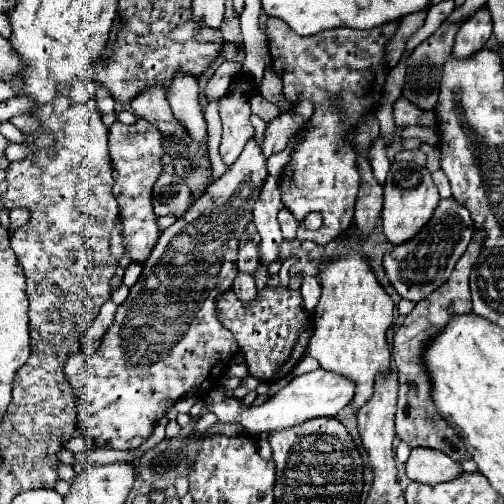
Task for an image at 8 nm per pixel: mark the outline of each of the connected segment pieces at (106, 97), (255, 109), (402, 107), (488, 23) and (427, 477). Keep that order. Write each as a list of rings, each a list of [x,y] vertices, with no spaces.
[[[103,86],[97,88],[97,104],[99,104],[99,112],[101,114],[111,114],[115,112],[115,98],[111,96],[111,92]]]
[[[261,92],[251,94],[249,104],[251,104],[251,112],[257,114],[259,118],[263,118],[265,122],[269,122],[269,120],[273,120],[273,118],[277,118],[277,116],[281,114],[281,110],[279,110],[275,104],[271,104],[269,100],[265,100],[265,98],[261,96]]]
[[[401,96],[393,106],[393,114],[395,114],[397,126],[399,128],[407,128],[407,126],[417,126],[425,112],[421,108],[417,108],[413,102],[403,100],[403,96]]]
[[[483,6],[461,24],[455,38],[455,46],[453,46],[453,56],[465,58],[481,50],[489,40],[491,32],[493,32],[493,20],[491,20],[489,8]]]
[[[413,448],[405,466],[407,478],[423,484],[447,482],[459,476],[459,472],[463,472],[461,466],[453,462],[445,452],[433,448]]]

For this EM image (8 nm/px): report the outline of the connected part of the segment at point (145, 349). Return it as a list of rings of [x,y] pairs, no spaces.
[[[253,138],[245,150],[241,152],[239,160],[219,178],[215,180],[215,184],[211,184],[211,188],[199,196],[195,200],[195,204],[181,216],[177,218],[177,222],[173,226],[169,226],[167,230],[161,232],[161,238],[159,242],[155,244],[151,256],[147,258],[147,262],[143,264],[143,272],[139,276],[139,280],[135,282],[135,286],[129,290],[129,296],[127,300],[117,308],[117,314],[115,314],[115,322],[111,324],[111,328],[107,330],[107,334],[103,336],[103,342],[101,346],[95,350],[95,354],[91,354],[85,362],[85,366],[79,370],[79,380],[81,380],[81,386],[75,390],[75,396],[77,396],[77,420],[79,420],[79,428],[83,432],[85,438],[93,440],[99,448],[115,448],[115,450],[135,450],[139,448],[145,440],[149,440],[149,436],[153,434],[153,428],[157,424],[159,418],[165,416],[167,408],[171,408],[185,392],[207,392],[211,386],[213,386],[213,376],[217,380],[217,376],[223,376],[229,362],[233,360],[233,356],[237,354],[239,346],[237,346],[237,340],[235,336],[223,328],[223,324],[219,322],[219,316],[217,316],[217,302],[219,302],[219,296],[223,296],[223,292],[231,290],[233,288],[233,282],[237,278],[237,252],[239,252],[239,244],[241,244],[241,238],[243,238],[243,232],[247,228],[247,224],[251,222],[251,212],[253,212],[253,206],[255,206],[255,200],[259,198],[259,192],[267,180],[269,172],[267,172],[267,158],[261,150],[261,146],[257,144],[257,140]]]

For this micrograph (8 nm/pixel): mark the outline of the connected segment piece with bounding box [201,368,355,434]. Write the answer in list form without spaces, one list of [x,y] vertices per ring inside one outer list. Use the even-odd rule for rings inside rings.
[[[319,368],[315,372],[295,376],[285,388],[281,388],[275,396],[271,396],[269,400],[265,400],[259,406],[255,406],[255,404],[245,406],[241,400],[225,396],[223,390],[211,390],[211,392],[203,394],[201,398],[203,398],[203,402],[209,402],[211,412],[221,422],[235,422],[235,424],[243,426],[243,430],[249,434],[261,434],[261,432],[273,432],[273,430],[287,430],[287,428],[299,426],[307,420],[321,418],[321,416],[327,416],[327,418],[335,416],[339,410],[343,410],[351,402],[351,396],[355,392],[353,386],[355,384],[351,384],[351,380],[347,380],[345,376],[335,376],[333,372]]]

